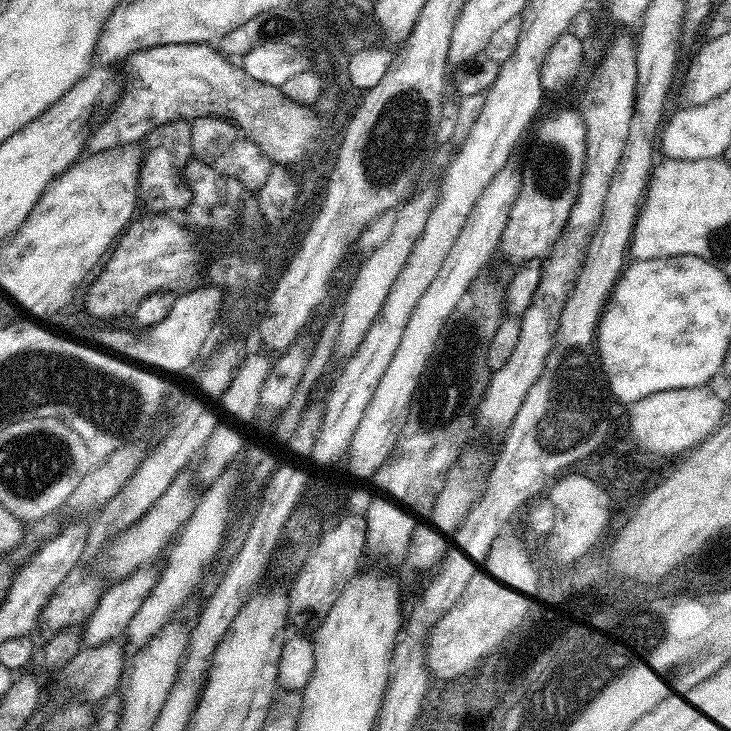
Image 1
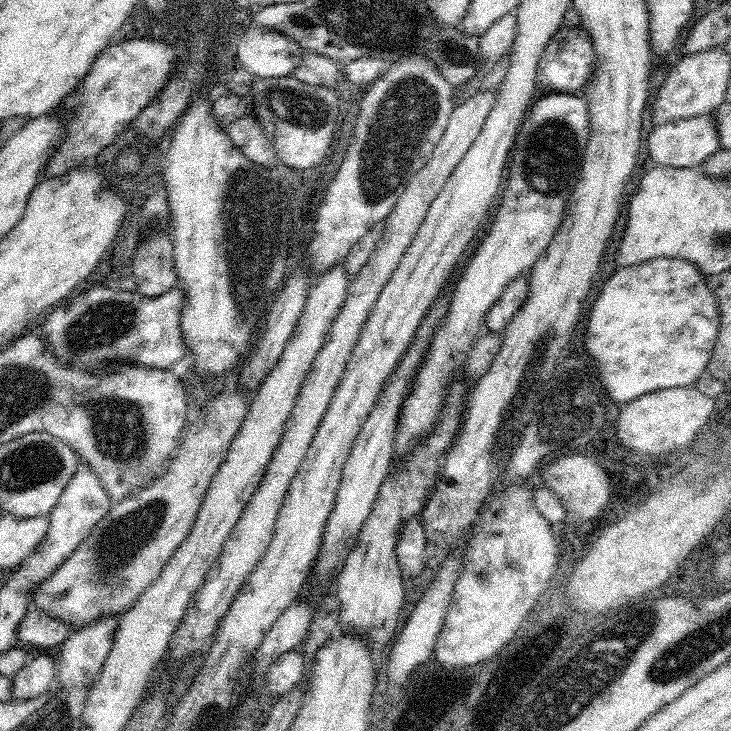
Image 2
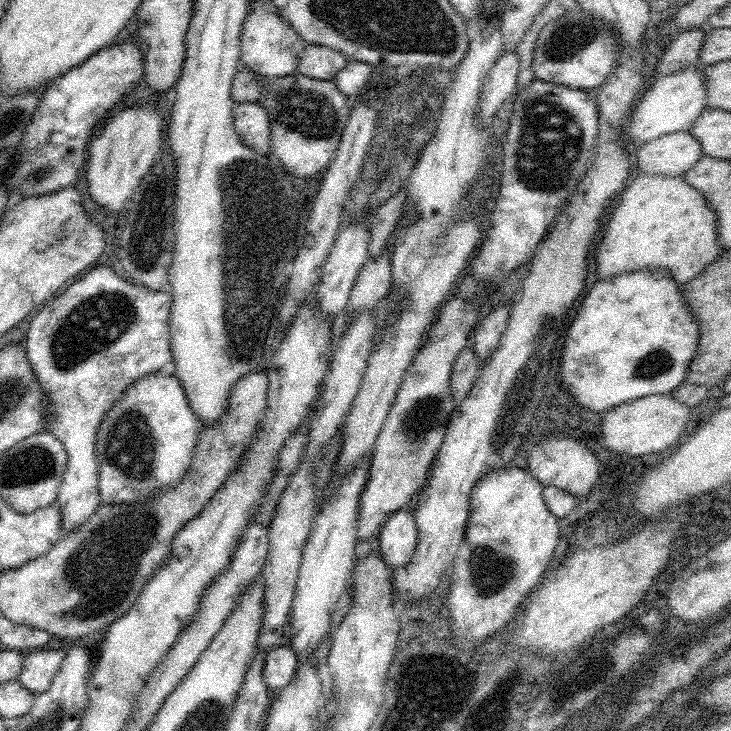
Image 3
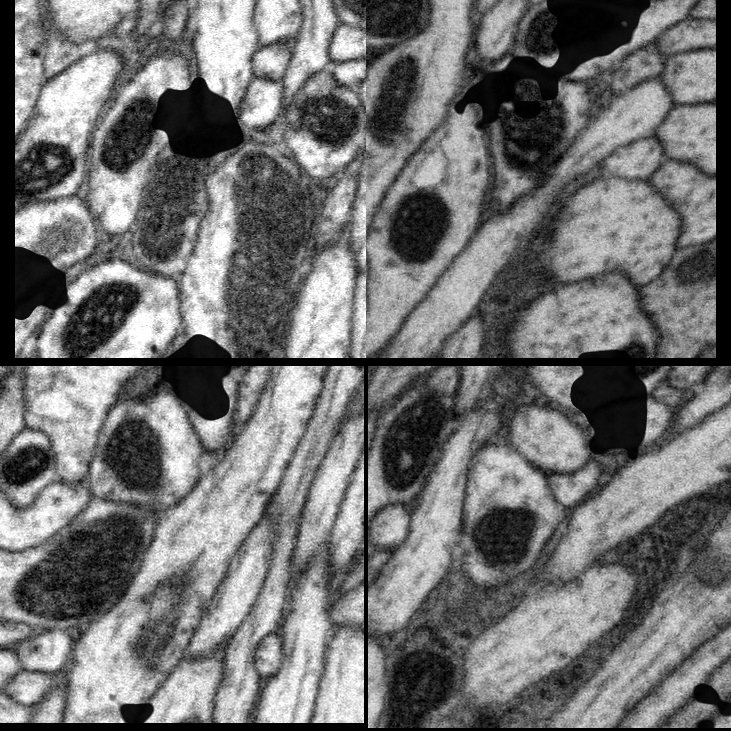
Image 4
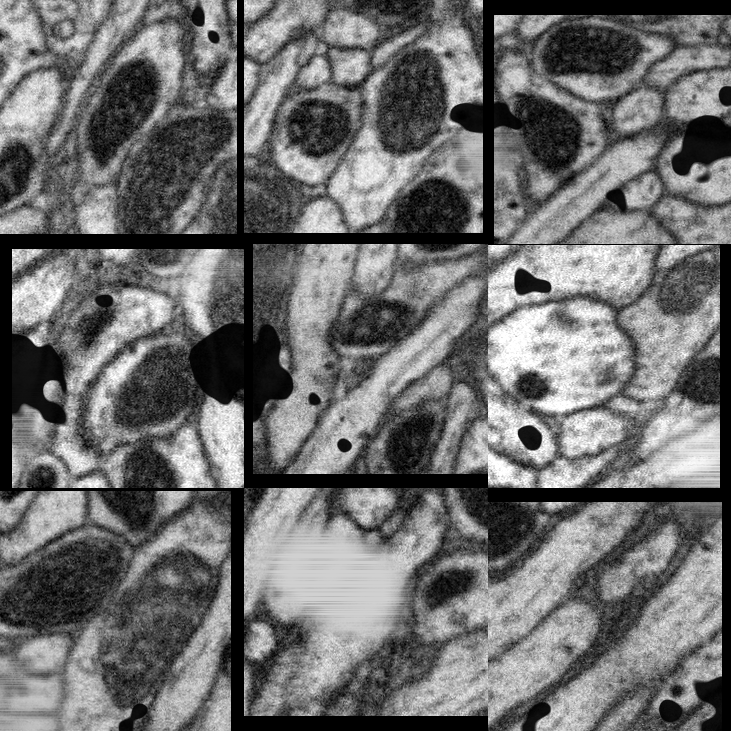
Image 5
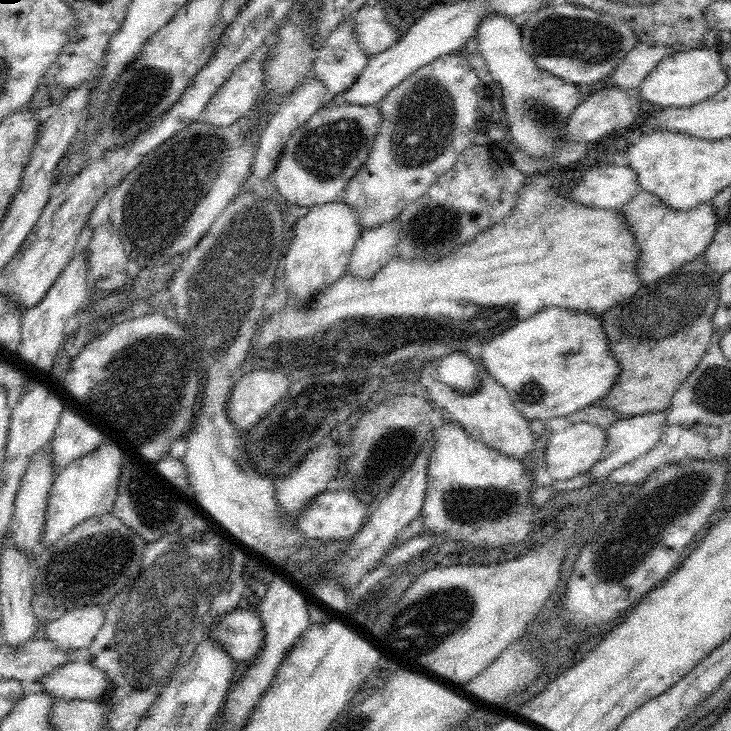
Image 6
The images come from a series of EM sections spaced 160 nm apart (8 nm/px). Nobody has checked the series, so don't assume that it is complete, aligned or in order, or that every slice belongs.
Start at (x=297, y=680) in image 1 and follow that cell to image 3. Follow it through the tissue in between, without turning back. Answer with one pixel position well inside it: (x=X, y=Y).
(x=280, y=667)

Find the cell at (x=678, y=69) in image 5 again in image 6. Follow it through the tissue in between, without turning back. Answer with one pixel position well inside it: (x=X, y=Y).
(x=630, y=72)

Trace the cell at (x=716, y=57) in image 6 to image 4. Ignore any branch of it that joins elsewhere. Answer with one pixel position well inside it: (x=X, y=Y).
(x=698, y=77)

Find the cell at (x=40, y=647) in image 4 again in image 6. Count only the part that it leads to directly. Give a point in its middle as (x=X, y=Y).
(x=77, y=629)

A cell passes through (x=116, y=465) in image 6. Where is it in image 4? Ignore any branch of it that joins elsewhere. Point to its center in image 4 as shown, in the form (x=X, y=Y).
(x=13, y=529)

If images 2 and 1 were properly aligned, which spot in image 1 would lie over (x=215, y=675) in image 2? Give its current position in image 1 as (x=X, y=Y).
(x=221, y=665)

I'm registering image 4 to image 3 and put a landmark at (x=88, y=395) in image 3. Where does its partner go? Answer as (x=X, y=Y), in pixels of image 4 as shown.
(x=86, y=386)

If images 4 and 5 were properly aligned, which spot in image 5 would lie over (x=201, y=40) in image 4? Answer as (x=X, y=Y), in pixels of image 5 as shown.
(x=180, y=37)

